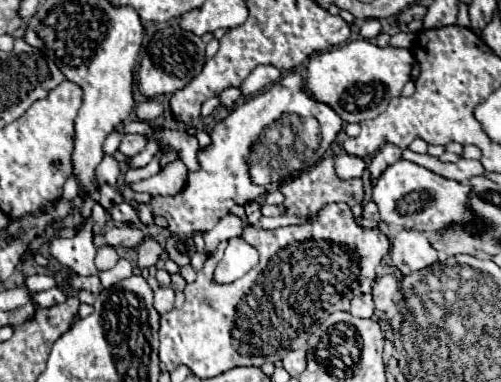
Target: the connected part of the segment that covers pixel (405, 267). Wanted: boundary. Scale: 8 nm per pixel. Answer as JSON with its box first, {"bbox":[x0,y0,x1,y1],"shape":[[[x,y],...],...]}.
{"bbox":[393,230,437,274],"shape":[[[401,230],[393,238],[393,264],[405,274],[413,274],[417,270],[433,266],[437,258],[437,250],[429,244],[427,236],[417,230]]]}

